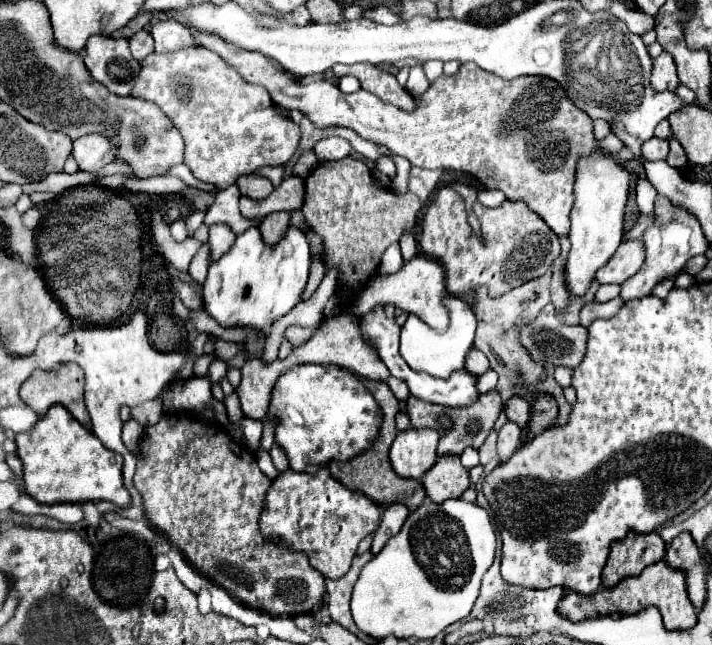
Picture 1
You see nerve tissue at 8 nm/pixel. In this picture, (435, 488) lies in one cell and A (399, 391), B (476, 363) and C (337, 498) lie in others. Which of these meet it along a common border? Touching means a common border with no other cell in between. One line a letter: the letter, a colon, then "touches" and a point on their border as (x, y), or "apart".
A: apart
B: apart
C: apart

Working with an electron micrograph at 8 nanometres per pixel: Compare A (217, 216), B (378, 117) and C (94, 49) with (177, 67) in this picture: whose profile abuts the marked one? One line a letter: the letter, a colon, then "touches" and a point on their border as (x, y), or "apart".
A: touches (227, 186)
B: touches (243, 77)
C: touches (136, 79)

